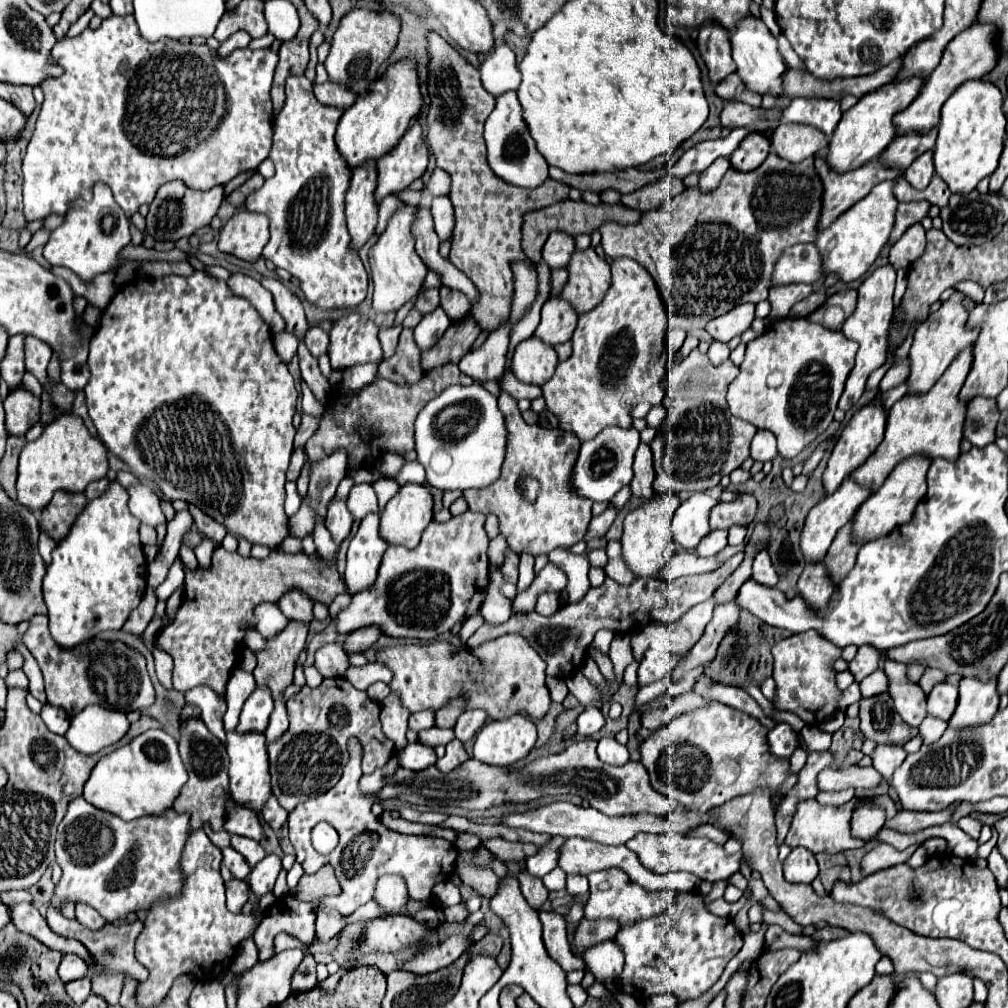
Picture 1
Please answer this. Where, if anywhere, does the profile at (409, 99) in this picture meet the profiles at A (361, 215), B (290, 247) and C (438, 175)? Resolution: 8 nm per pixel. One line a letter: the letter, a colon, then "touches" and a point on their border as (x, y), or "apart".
A: touches (363, 163)
B: touches (336, 146)
C: apart

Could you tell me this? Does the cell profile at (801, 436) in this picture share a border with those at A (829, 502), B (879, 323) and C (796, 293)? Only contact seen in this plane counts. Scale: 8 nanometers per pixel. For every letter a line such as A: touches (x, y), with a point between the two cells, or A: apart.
A: apart
B: touches (853, 363)
C: touches (778, 320)

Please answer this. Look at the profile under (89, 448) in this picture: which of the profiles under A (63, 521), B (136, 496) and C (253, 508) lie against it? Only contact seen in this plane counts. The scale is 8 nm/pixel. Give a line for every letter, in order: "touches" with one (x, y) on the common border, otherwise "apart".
A: touches (52, 496)
B: apart
C: touches (103, 443)

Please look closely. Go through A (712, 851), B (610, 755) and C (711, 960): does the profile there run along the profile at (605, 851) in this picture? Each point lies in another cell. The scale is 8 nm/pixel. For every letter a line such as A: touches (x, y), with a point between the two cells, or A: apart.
A: touches (660, 873)
B: apart
C: touches (687, 892)

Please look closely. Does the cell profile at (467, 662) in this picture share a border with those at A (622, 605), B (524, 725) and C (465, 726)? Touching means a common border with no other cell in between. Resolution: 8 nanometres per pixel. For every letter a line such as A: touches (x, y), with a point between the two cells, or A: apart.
A: touches (524, 639)
B: touches (513, 715)
C: touches (480, 709)

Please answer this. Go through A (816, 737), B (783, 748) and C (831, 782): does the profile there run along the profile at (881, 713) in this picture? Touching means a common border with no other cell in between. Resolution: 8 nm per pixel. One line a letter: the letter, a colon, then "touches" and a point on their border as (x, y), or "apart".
A: apart
B: apart
C: apart

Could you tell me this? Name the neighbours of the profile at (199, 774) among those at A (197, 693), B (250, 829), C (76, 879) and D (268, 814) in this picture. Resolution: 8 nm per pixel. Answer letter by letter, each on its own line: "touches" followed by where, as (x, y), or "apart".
A: touches (210, 730)
B: touches (227, 813)
C: touches (184, 812)
D: apart

